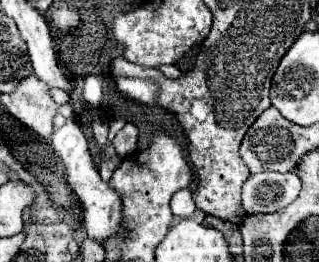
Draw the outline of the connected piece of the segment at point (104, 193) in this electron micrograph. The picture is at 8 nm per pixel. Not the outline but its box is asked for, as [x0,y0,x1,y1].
[51,118,123,244]

